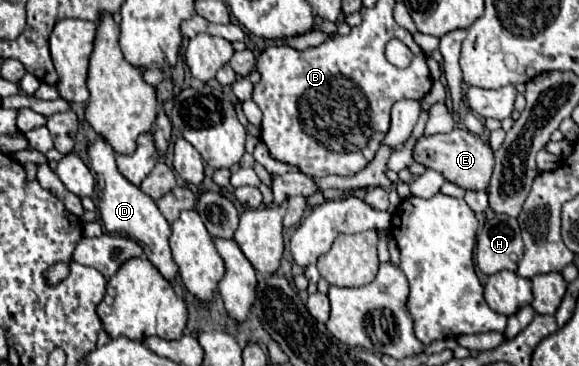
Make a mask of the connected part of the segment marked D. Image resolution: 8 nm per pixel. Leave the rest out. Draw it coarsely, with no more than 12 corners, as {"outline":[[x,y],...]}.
{"outline":[[104,138],[88,146],[98,208],[110,234],[126,234],[166,280],[178,268],[170,224],[116,168]]}

